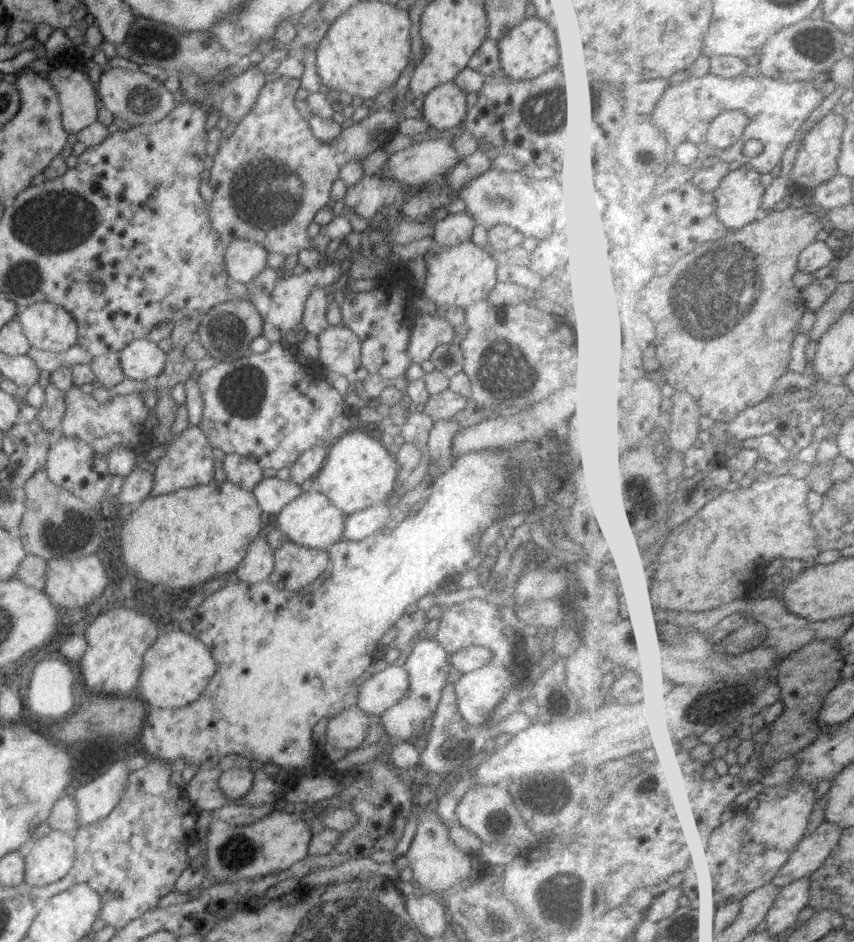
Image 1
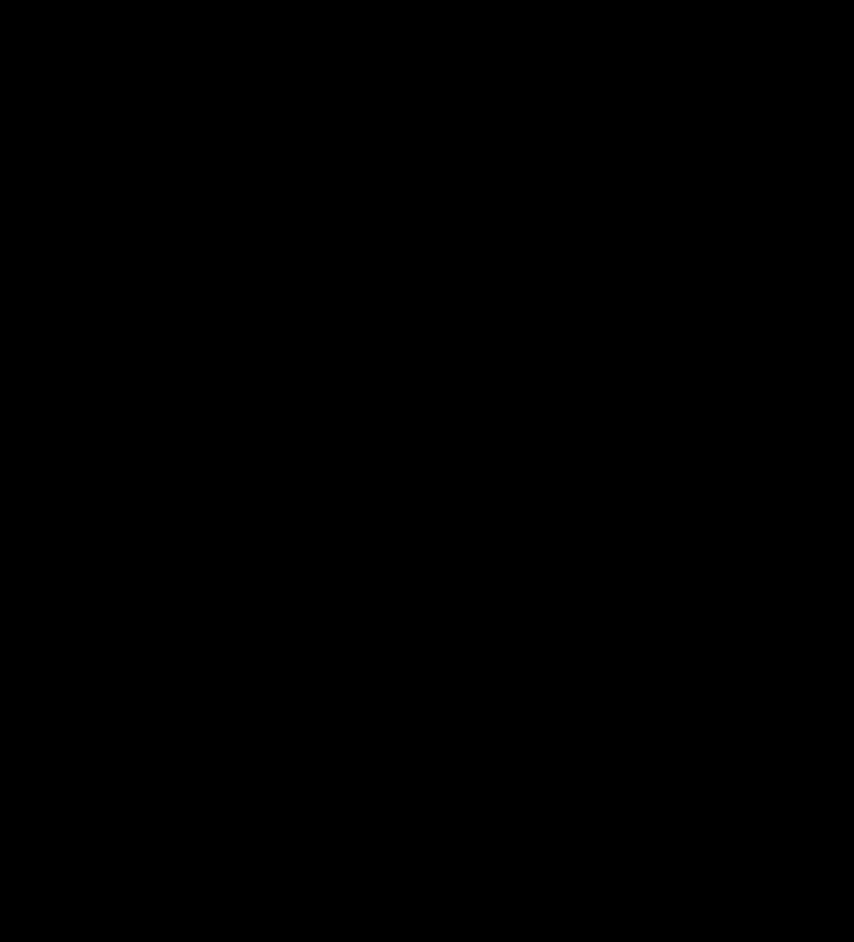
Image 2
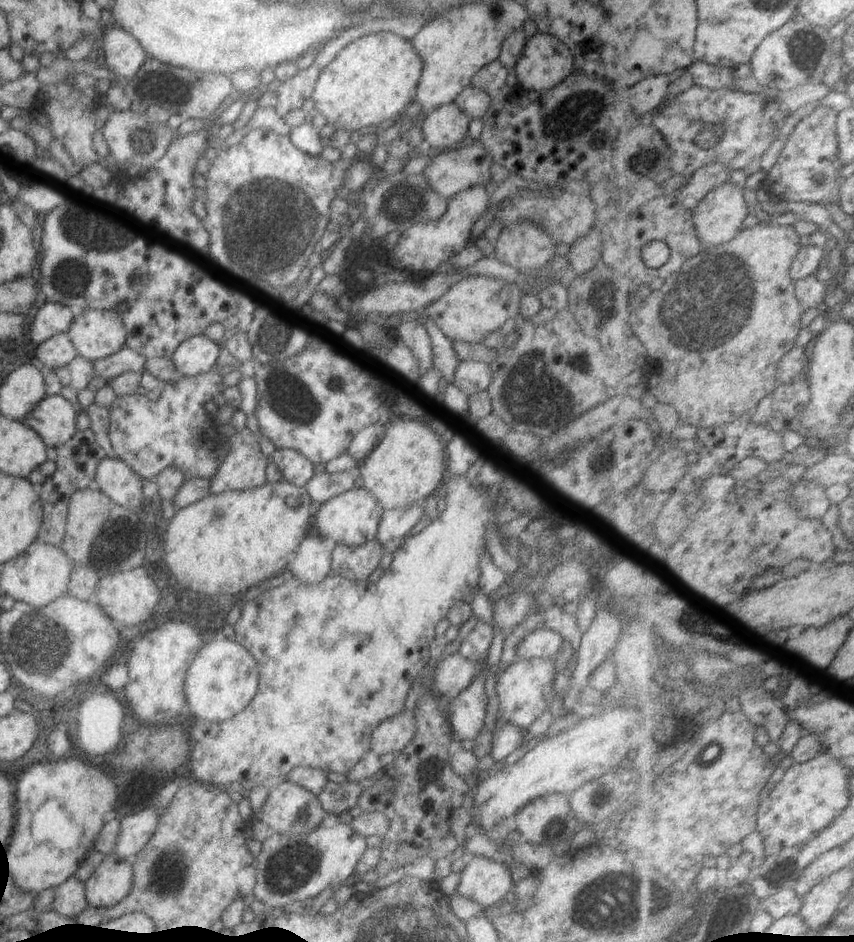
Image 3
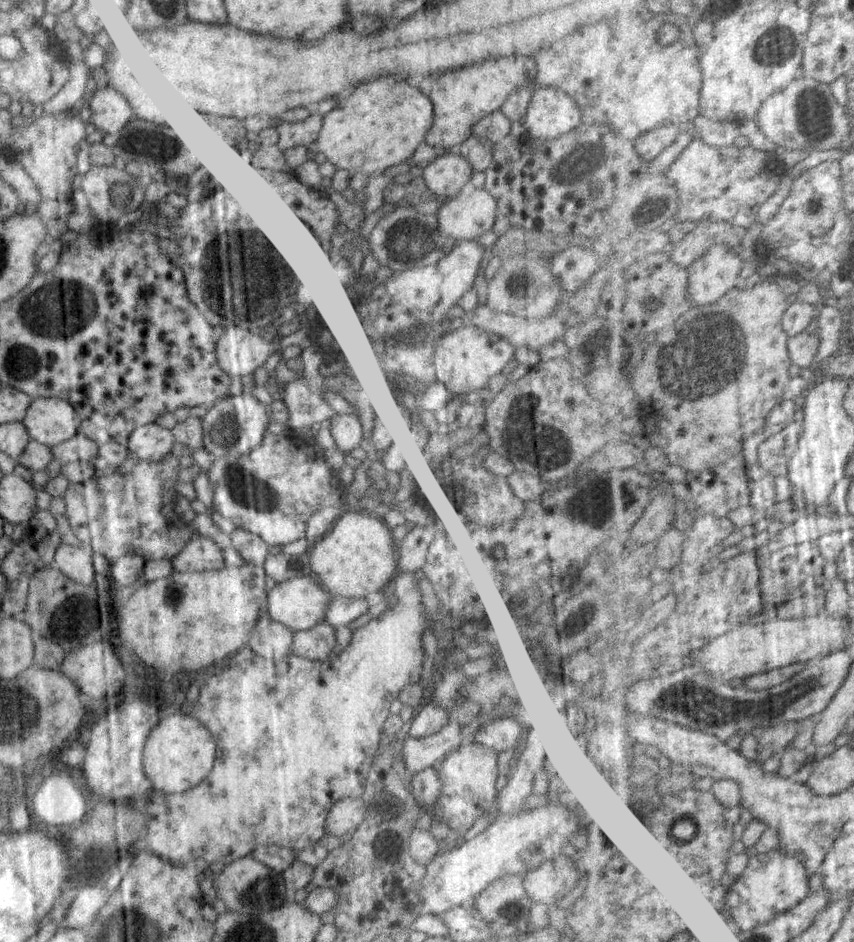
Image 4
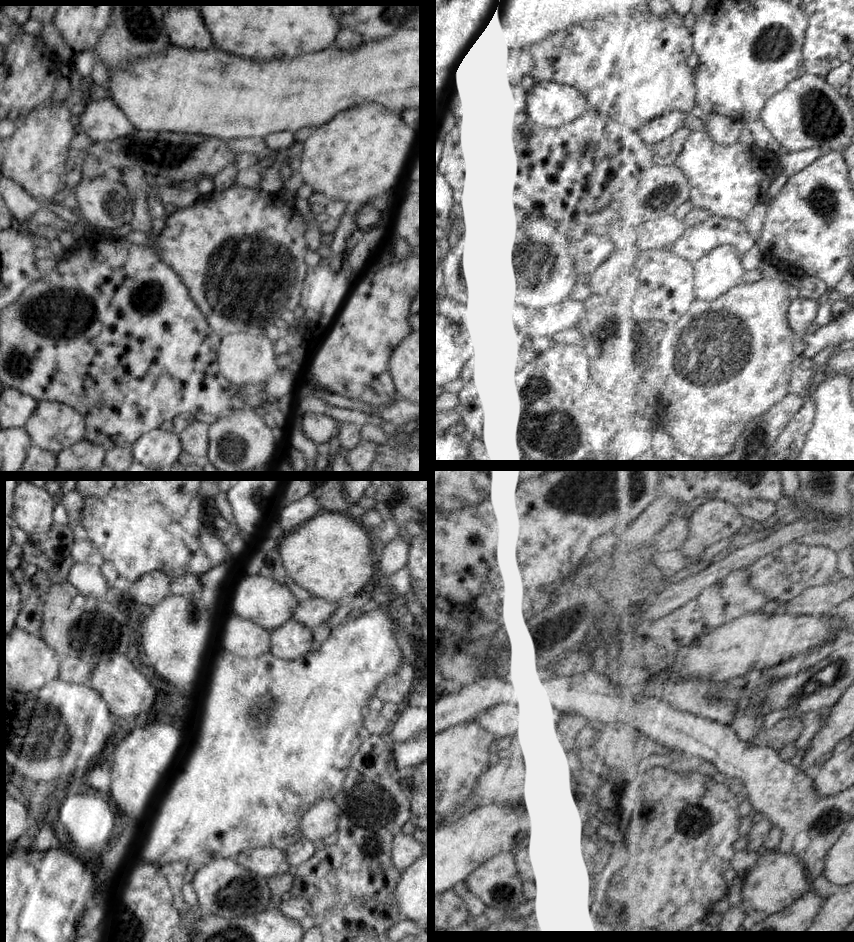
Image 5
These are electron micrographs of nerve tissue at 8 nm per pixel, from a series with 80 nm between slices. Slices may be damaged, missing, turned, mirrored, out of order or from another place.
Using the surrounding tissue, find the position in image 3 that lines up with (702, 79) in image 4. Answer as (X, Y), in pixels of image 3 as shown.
(698, 26)

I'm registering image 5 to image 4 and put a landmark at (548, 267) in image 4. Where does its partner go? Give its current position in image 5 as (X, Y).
(556, 253)

